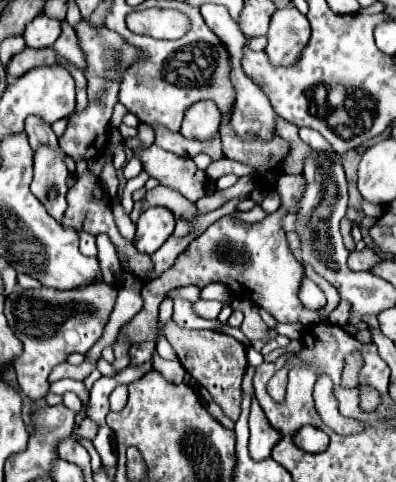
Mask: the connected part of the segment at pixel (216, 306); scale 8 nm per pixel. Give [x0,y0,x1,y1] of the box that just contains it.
[193,299,223,319]

